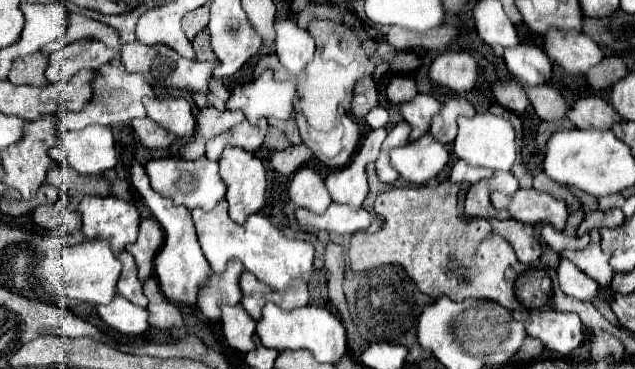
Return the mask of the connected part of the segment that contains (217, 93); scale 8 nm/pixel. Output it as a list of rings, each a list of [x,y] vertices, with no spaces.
[[[210,79],[208,83],[208,93],[192,93],[192,99],[194,103],[202,109],[204,105],[216,105],[216,109],[226,109],[226,101],[230,97],[230,91],[224,87],[222,81],[218,79]]]

